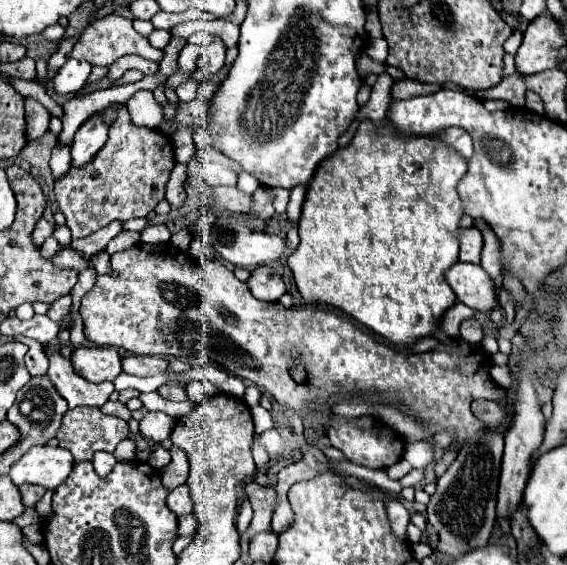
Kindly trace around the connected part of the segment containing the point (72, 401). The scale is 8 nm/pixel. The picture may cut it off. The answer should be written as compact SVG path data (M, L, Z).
M45 349L45 355L49 359L47 377L53 381L57 393L61 397L65 397L69 409L75 409L79 405L101 407L109 399L109 395L115 391L113 383L109 383L109 381L91 383L91 381L75 375L69 359L65 359L63 355L51 353L47 349Z

